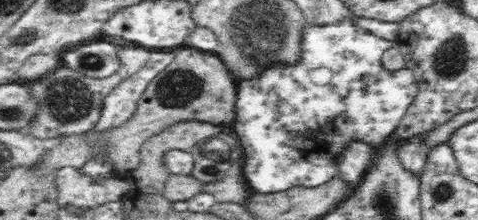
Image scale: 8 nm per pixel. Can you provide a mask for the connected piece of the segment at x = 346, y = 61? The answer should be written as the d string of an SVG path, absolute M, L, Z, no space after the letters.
M349 20L341 24L329 24L326 27L307 25L303 30L305 30L305 36L302 37L302 59L297 64L293 67L275 67L263 72L258 79L238 82L238 120L234 121L233 130L238 141L238 150L245 159L245 178L257 195L277 194L297 187L318 187L318 185L326 183L338 173L336 158L347 141L351 141L352 138L362 138L372 147L380 145L383 139L399 125L418 92L418 82L412 69L406 67L398 72L383 71L382 55L395 46L395 42L381 39L365 29L355 27Z

